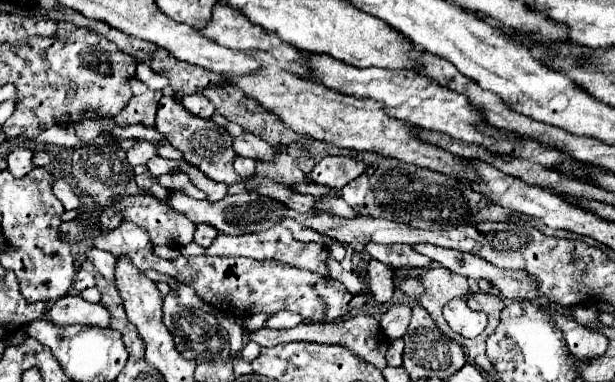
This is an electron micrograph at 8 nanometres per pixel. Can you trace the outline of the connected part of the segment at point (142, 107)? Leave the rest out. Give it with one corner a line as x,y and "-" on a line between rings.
130,79
130,87
134,91
132,101
120,115
116,115
116,123
120,125
132,125
132,123
144,123
152,125
156,121
156,111
158,111
158,101
162,97
162,91
148,89
142,81

